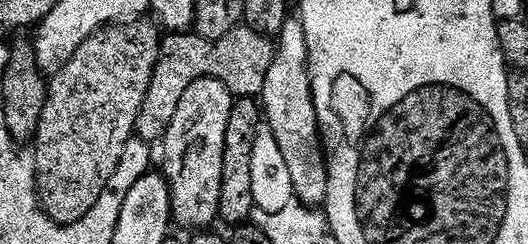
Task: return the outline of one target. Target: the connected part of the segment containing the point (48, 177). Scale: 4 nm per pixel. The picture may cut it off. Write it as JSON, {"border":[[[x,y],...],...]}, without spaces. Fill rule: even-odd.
{"border":[[[145,22],[110,25],[95,32],[75,49],[75,57],[48,80],[49,96],[35,140],[37,199],[45,214],[61,227],[70,227],[95,209],[111,177],[115,177],[115,169],[119,169],[123,161],[129,140],[134,138],[139,109],[143,109],[143,101],[147,101],[147,89],[151,89],[151,77],[159,61],[163,38],[162,28],[156,22]]]}

